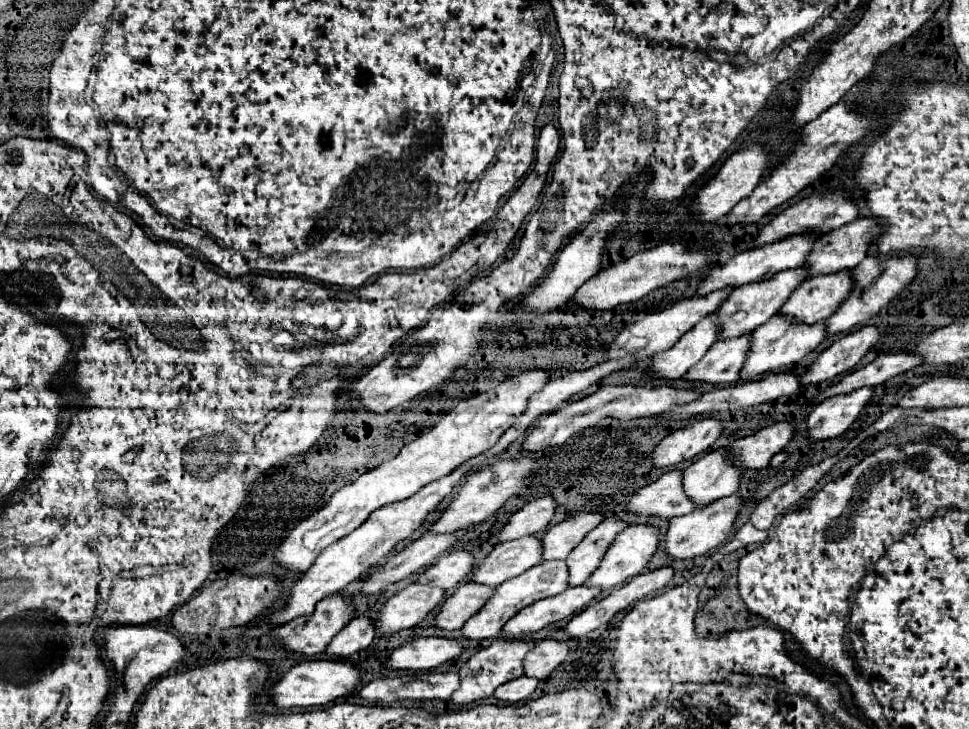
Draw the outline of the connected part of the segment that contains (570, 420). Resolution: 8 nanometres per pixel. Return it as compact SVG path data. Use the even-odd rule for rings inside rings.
M643 383L643 385L607 385L607 387L601 387L597 393L589 395L585 399L579 399L571 405L561 407L555 413L549 413L549 415L537 419L537 423L531 425L531 431L523 439L521 451L525 455L531 455L531 453L543 451L547 447L563 445L571 435L585 431L589 427L595 427L605 417L639 419L639 417L659 415L659 413L665 413L667 409L671 409L673 405L685 405L685 403L697 399L697 397L701 397L701 395L693 389L677 389L677 387L669 387L669 385L663 385L663 387L651 387L647 383Z

